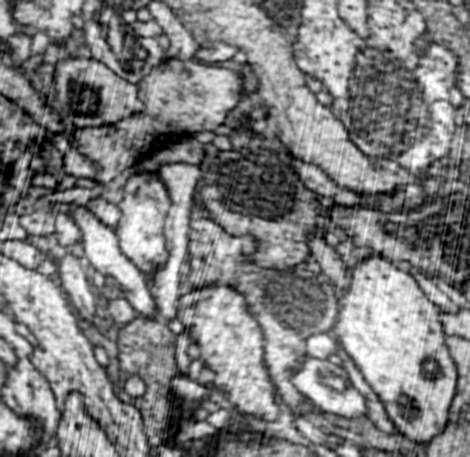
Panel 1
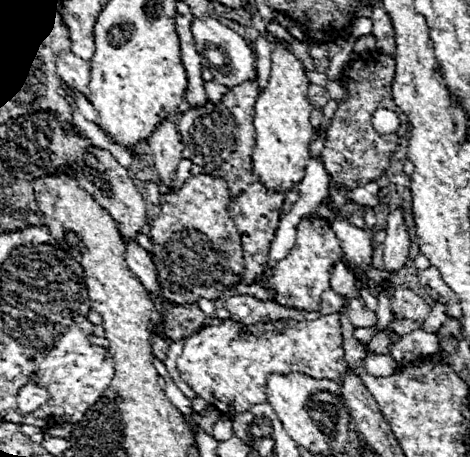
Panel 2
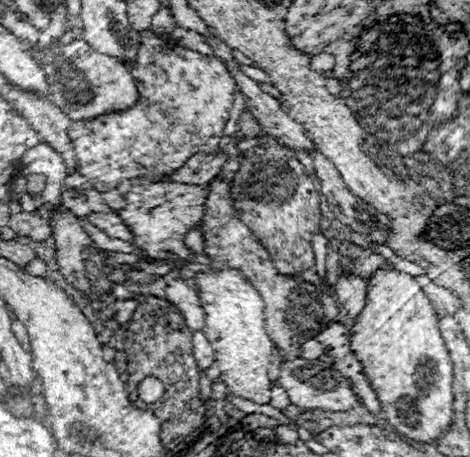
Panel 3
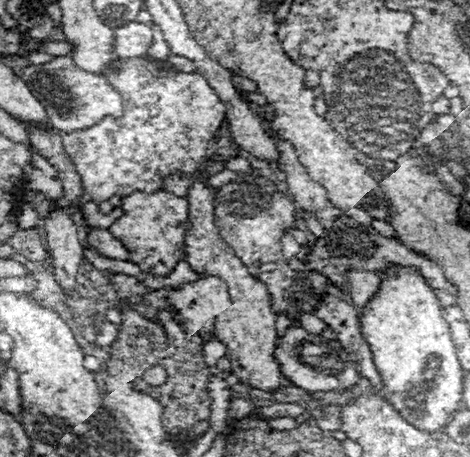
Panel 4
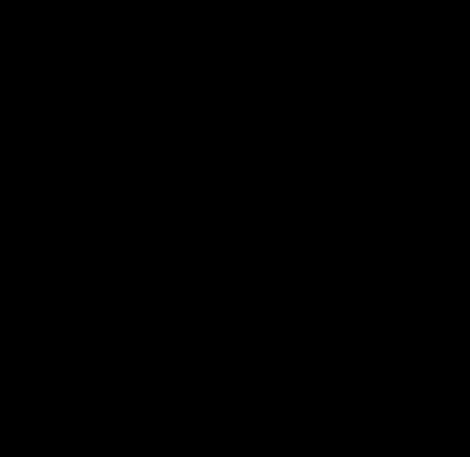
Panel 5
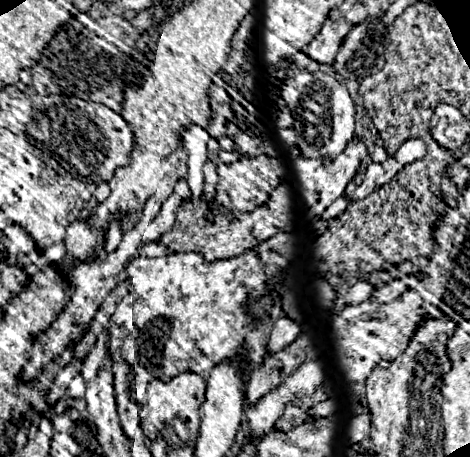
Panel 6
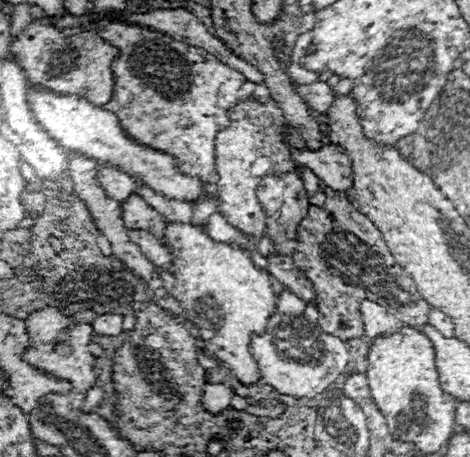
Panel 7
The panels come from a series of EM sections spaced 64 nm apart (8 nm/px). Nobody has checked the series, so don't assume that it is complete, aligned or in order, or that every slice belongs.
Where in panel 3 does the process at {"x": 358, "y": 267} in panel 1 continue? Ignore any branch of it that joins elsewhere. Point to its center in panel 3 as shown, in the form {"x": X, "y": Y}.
{"x": 396, "y": 332}

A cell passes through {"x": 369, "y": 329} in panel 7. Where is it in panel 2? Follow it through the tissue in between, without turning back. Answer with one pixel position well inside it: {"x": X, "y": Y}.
{"x": 166, "y": 147}

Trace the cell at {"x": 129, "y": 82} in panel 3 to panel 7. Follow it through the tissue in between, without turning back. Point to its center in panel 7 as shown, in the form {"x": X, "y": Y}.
{"x": 79, "y": 64}

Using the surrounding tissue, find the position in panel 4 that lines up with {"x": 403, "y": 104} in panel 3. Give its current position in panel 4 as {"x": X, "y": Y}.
{"x": 388, "y": 124}

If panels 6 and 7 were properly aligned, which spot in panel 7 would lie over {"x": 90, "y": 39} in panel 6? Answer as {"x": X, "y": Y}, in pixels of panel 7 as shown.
{"x": 469, "y": 164}

